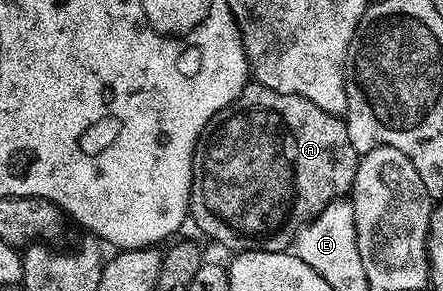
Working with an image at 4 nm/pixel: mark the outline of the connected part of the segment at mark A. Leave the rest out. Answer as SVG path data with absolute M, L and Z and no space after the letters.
M250 82L236 100L212 121L193 154L193 185L189 216L217 244L232 250L283 252L297 239L297 231L333 200L352 189L359 153L347 138L344 121L319 110L295 94L279 94Z

